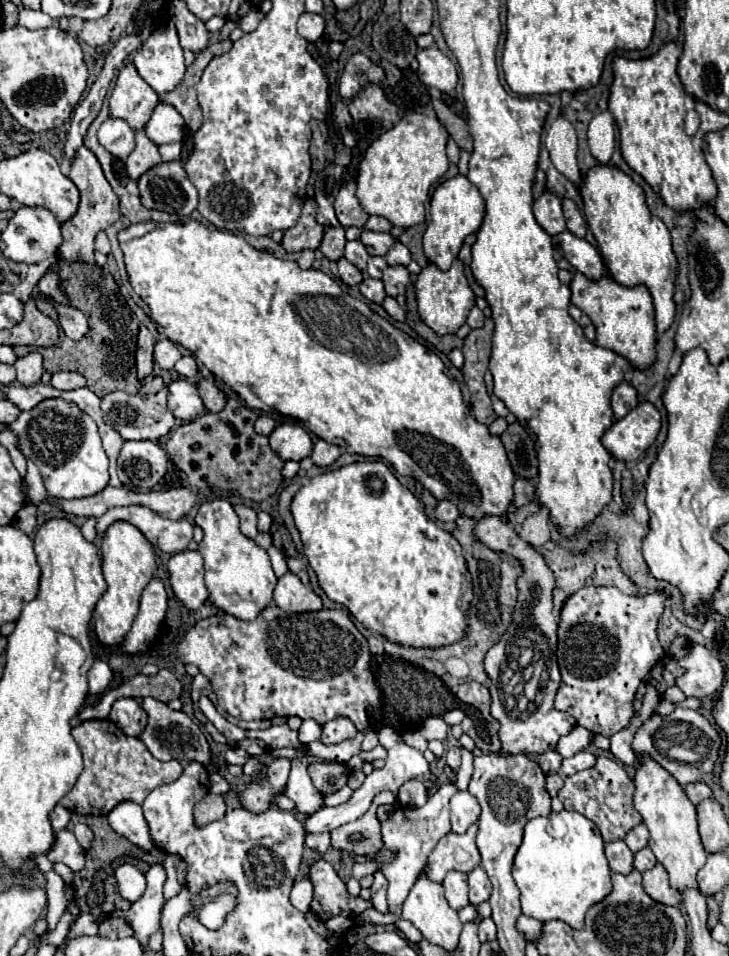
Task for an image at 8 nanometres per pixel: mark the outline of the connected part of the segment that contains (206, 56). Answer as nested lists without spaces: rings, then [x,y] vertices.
[[[226,38],[226,40],[216,42],[216,44],[210,44],[202,52],[198,52],[192,66],[188,66],[182,84],[174,92],[168,92],[162,96],[164,104],[172,104],[182,114],[186,126],[192,132],[196,132],[202,124],[202,110],[200,110],[200,104],[196,100],[196,84],[198,84],[204,68],[208,66],[208,62],[218,54],[226,54],[230,48],[232,48],[232,42]]]

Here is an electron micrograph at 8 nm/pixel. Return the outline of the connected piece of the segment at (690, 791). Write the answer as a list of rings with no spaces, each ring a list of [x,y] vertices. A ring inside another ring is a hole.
[[[702,782],[686,784],[686,786],[684,786],[684,792],[686,792],[686,796],[688,796],[694,804],[698,804],[700,800],[704,800],[704,798],[710,798],[710,796],[712,796],[710,788],[708,788],[706,784],[702,784]]]

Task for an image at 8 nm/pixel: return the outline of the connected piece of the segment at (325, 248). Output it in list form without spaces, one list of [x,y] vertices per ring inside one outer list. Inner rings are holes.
[[[336,226],[336,228],[328,228],[322,244],[320,244],[320,252],[328,258],[328,260],[340,260],[344,256],[344,246],[346,246],[346,238],[344,238],[344,228]]]

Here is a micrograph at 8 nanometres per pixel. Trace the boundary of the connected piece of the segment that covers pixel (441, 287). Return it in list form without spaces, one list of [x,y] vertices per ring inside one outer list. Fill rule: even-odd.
[[[454,260],[448,272],[440,272],[434,264],[428,264],[416,280],[416,300],[418,300],[418,312],[426,326],[430,326],[438,336],[444,334],[456,334],[462,324],[466,324],[468,312],[474,306],[474,292],[468,286],[468,280],[464,276],[464,266],[460,260]]]

